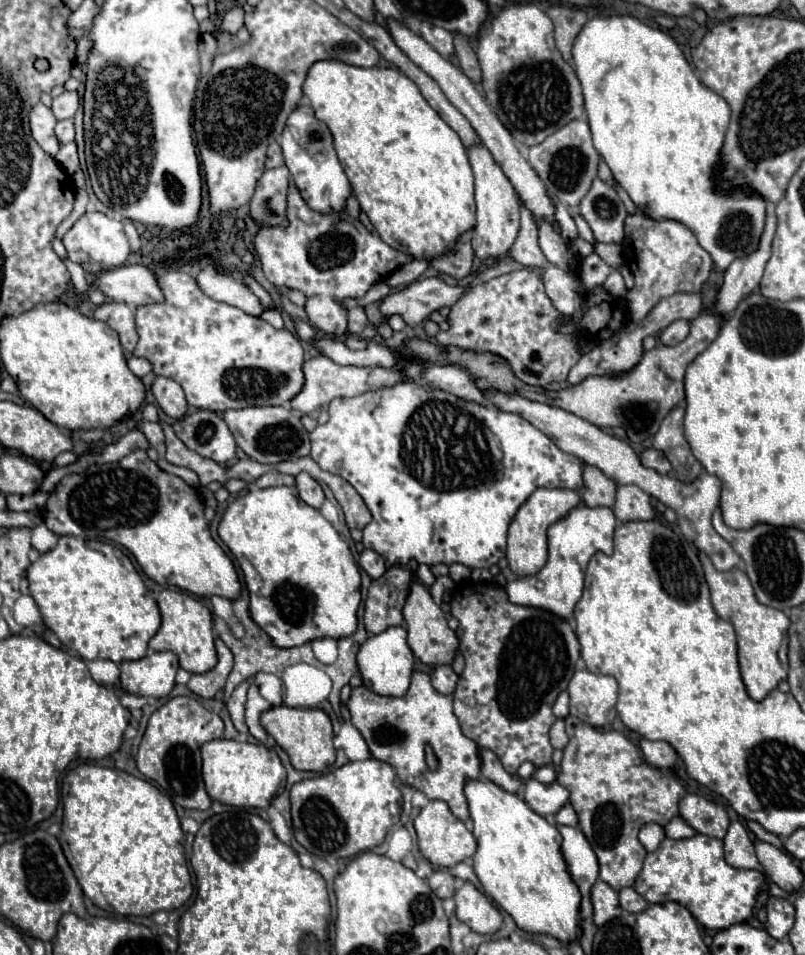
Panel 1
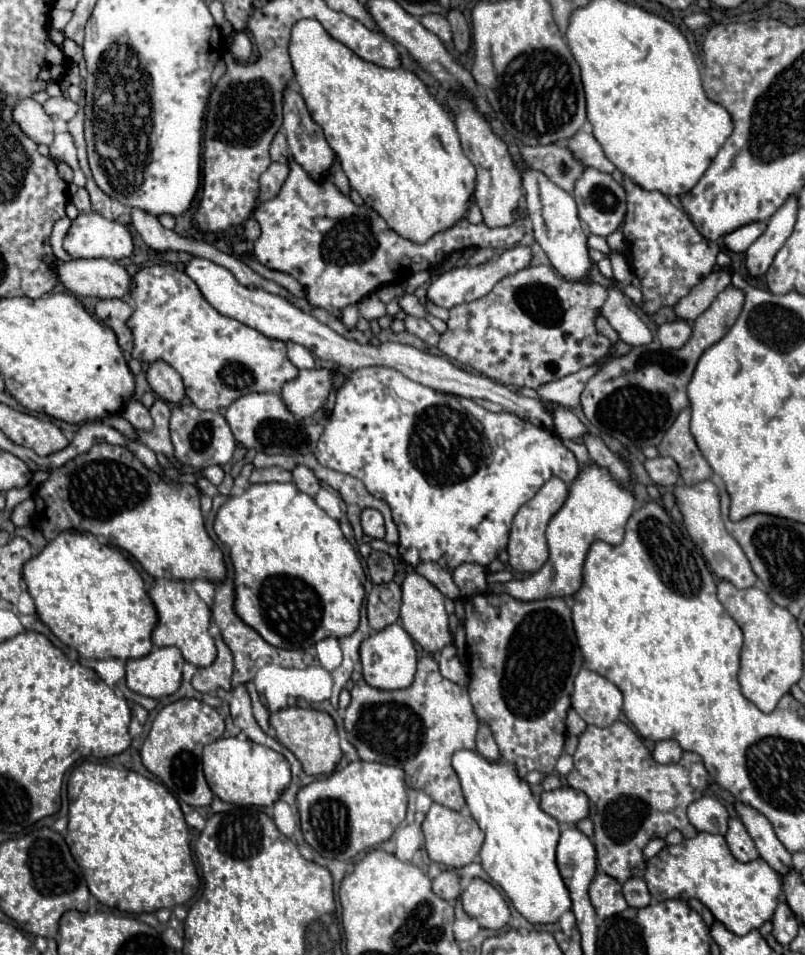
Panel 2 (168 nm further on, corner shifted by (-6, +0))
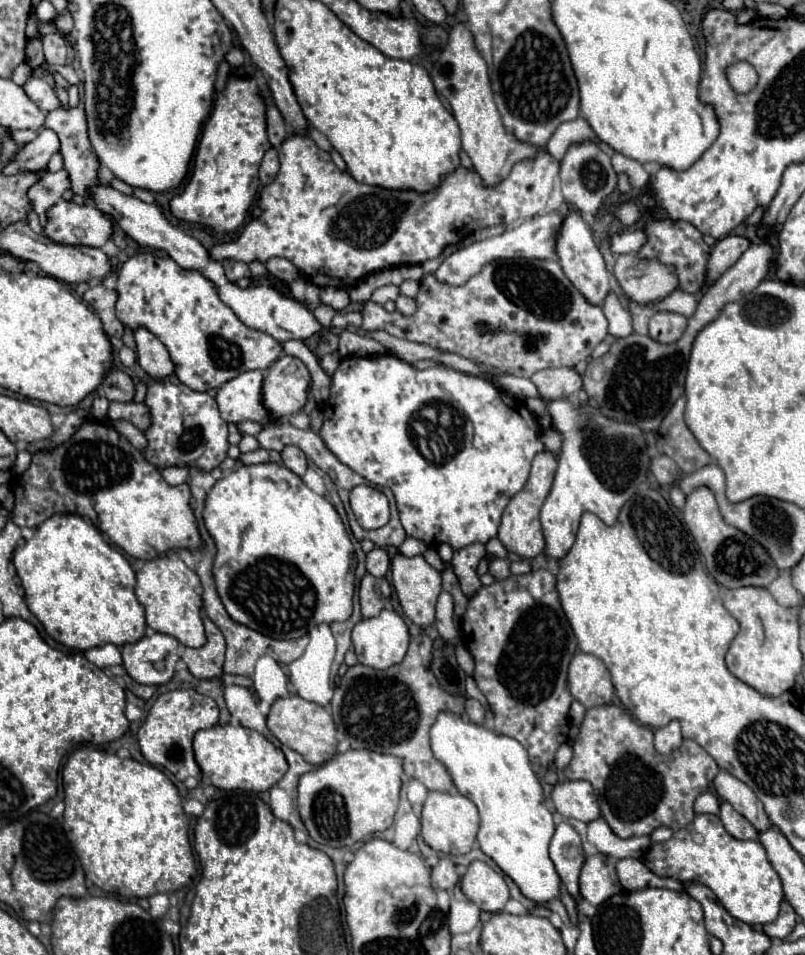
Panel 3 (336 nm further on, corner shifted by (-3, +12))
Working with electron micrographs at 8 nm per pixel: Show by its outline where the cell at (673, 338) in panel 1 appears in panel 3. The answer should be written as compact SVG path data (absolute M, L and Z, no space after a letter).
M658 311L650 319L650 337L660 343L674 343L686 329L686 317L680 313Z

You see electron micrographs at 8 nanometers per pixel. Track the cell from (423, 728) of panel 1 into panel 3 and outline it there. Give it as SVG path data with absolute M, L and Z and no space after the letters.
M420 633L418 637L412 637L406 659L386 671L374 671L370 667L364 665L356 665L350 667L348 673L342 677L342 683L338 689L334 689L334 697L332 697L332 715L334 715L334 723L338 727L338 731L342 731L350 745L354 749L370 749L376 753L390 753L396 755L404 761L404 771L408 777L422 781L430 791L452 791L454 783L450 773L446 771L446 767L434 757L432 749L430 749L430 727L434 725L438 713L448 711L448 713L456 713L460 715L464 709L464 695L450 695L446 693L438 679L434 677L434 673L430 671L430 663L432 663L432 641L428 635Z

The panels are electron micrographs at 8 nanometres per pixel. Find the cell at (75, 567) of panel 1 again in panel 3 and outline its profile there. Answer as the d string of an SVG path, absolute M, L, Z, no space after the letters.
M52 515L46 519L34 533L30 541L24 541L12 559L16 573L26 591L26 603L30 611L40 619L46 633L58 643L86 651L90 647L100 647L106 643L126 645L136 643L146 635L144 607L136 599L136 573L126 561L126 557L106 543L100 531L92 525L90 519L80 515Z

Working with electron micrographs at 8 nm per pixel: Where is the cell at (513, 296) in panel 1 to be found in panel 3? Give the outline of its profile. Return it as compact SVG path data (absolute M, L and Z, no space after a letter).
M506 259L488 263L478 275L460 287L438 283L434 275L424 275L420 281L420 293L416 297L418 311L412 317L404 317L398 311L386 313L382 305L366 301L362 311L362 329L384 329L398 339L426 343L430 347L462 355L476 363L486 363L508 375L532 377L536 371L550 367L576 367L588 359L598 343L608 335L608 319L600 305L592 305L586 297L566 279L558 261L554 259Z

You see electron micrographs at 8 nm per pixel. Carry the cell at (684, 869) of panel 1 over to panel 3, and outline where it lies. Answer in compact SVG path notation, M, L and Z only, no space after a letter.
M696 815L690 825L676 831L668 841L652 843L646 855L646 867L658 877L672 877L682 883L702 883L710 887L722 907L734 919L748 925L774 921L780 901L784 899L782 881L770 865L764 847L758 841L734 839L716 815Z

